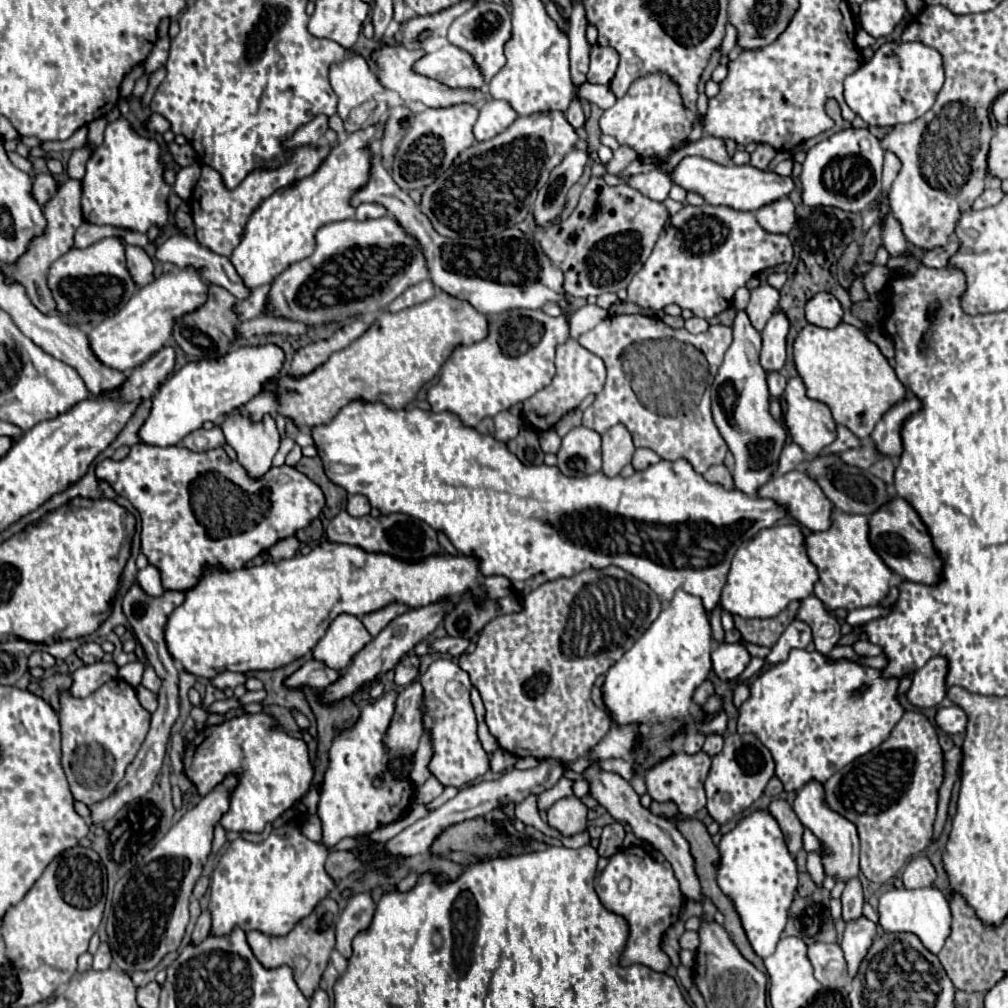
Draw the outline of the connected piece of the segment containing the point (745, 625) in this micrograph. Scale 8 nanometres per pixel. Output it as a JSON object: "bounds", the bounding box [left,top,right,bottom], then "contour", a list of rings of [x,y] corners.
{"bounds":[735,602,799,648],"contour":[[[791,602],[779,616],[775,618],[753,618],[753,620],[745,620],[745,618],[739,618],[735,616],[735,626],[737,630],[741,632],[743,640],[751,642],[751,644],[757,644],[757,646],[767,646],[771,648],[779,636],[783,634],[783,630],[791,624],[791,620],[795,620],[797,616],[797,608],[799,608],[799,602]]]}

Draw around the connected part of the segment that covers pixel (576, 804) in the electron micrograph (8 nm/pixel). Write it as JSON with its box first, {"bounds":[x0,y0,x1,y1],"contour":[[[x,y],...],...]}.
{"bounds":[547,796,587,836],"contour":[[[577,796],[561,798],[549,808],[547,822],[567,836],[583,832],[587,826],[587,806]]]}

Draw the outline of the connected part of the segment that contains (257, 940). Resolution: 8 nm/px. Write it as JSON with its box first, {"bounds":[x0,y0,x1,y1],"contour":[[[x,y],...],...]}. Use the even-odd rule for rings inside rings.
{"bounds":[247,898,339,998],"contour":[[[325,898],[323,902],[317,904],[317,908],[303,918],[287,936],[281,938],[269,938],[261,932],[247,932],[247,942],[253,950],[253,954],[257,956],[257,960],[265,966],[265,968],[279,968],[283,964],[287,964],[293,970],[295,982],[299,986],[299,990],[303,992],[305,998],[311,998],[313,992],[317,990],[321,976],[329,964],[329,956],[331,950],[335,946],[335,924],[339,918],[339,908],[337,902],[331,898]]]}

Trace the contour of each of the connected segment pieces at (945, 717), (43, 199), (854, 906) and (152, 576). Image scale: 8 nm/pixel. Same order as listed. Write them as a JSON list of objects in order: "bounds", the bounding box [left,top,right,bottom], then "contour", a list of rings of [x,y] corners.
[{"bounds":[935,706,967,734],"contour":[[[959,706],[941,708],[935,716],[935,722],[949,734],[963,734],[967,730],[967,714]]]},{"bounds":[33,174,57,206],"contour":[[[51,174],[35,176],[35,180],[33,180],[33,196],[41,206],[45,206],[55,192],[57,192],[57,182],[55,182],[55,178]]]},{"bounds":[841,878,863,922],"contour":[[[851,878],[849,880],[849,886],[845,886],[845,890],[843,890],[841,902],[843,902],[843,918],[845,918],[845,922],[861,916],[863,886],[861,886],[859,878]]]},{"bounds":[137,566,165,596],"contour":[[[145,566],[143,570],[139,570],[137,574],[137,582],[141,584],[141,588],[151,594],[151,596],[161,596],[165,592],[165,588],[161,586],[161,576],[159,570],[155,566]]]}]

